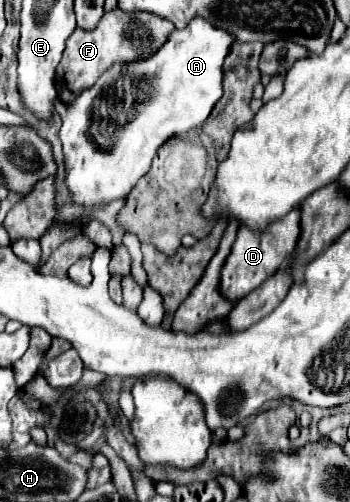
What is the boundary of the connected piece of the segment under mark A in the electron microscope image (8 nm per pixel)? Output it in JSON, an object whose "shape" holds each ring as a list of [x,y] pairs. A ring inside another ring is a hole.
{"shape":[[[194,17],[186,29],[174,31],[170,39],[160,47],[160,51],[152,57],[108,69],[90,89],[82,91],[68,105],[58,99],[56,111],[62,119],[60,139],[64,145],[66,167],[64,183],[70,191],[70,199],[82,207],[96,207],[126,197],[136,181],[148,173],[158,147],[168,137],[198,127],[210,115],[214,103],[222,97],[222,63],[234,41],[236,39],[230,33],[212,27],[202,17]],[[90,125],[102,125],[102,137],[108,141],[108,149],[100,149],[96,145],[96,141],[90,137]]]}

